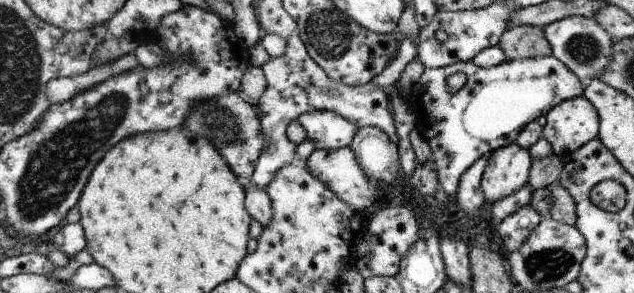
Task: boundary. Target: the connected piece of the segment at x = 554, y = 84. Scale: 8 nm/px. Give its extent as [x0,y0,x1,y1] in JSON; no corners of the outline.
[415,55,586,198]

